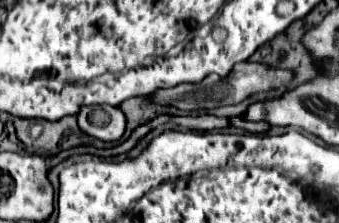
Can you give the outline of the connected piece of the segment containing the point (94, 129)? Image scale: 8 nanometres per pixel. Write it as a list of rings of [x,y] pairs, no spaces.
[[[98,104],[98,106],[84,106],[78,112],[78,126],[88,136],[114,142],[120,140],[126,128],[126,118],[120,108]]]

